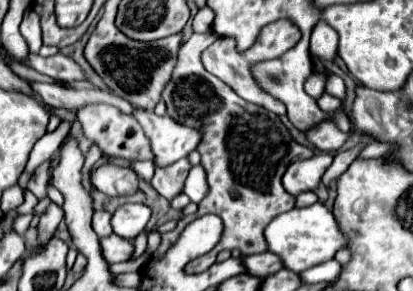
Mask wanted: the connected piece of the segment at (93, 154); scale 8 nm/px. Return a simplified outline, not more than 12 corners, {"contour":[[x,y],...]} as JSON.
{"contour":[[94,144],[86,152],[84,164],[84,188],[90,190],[88,184],[88,168],[90,168],[100,156],[102,150]]}

